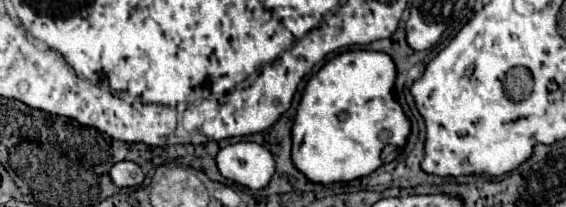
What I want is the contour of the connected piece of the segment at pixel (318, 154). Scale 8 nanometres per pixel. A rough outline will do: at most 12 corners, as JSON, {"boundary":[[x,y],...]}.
{"boundary":[[347,50],[305,86],[293,162],[349,182],[403,150],[389,54]]}

